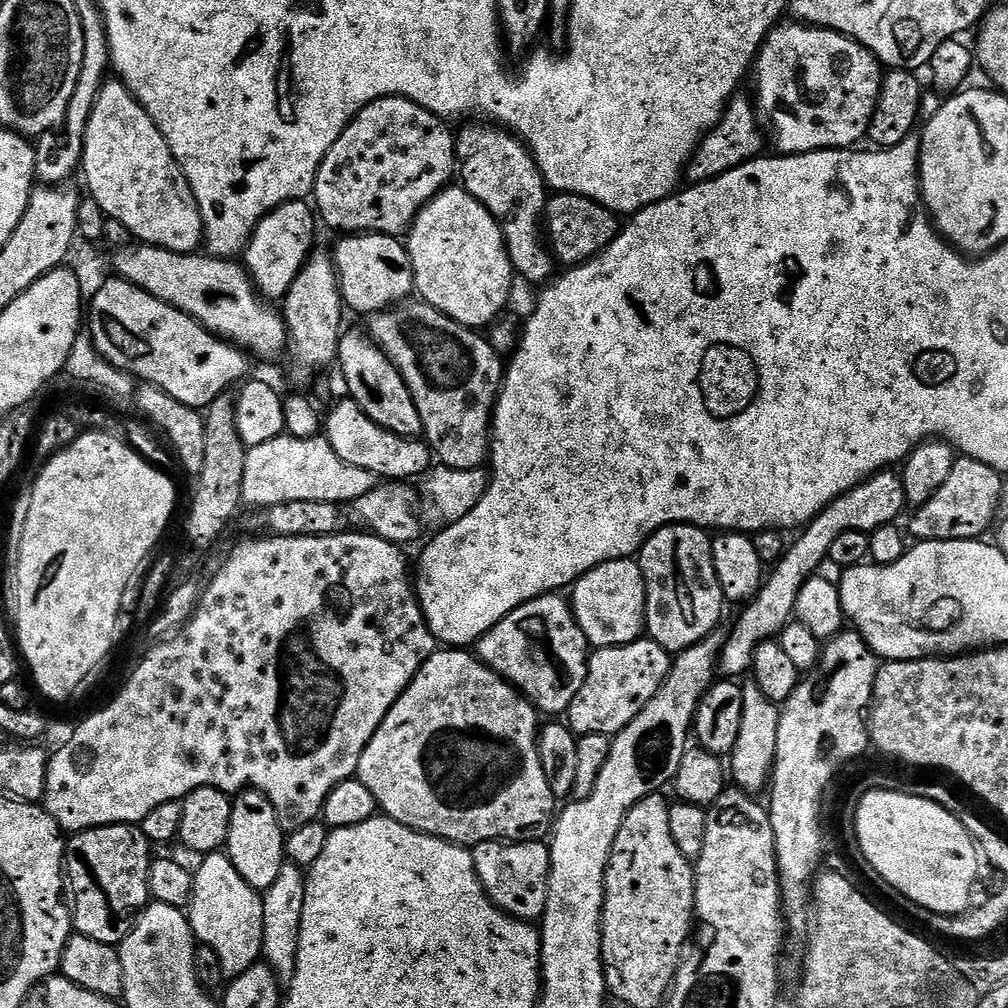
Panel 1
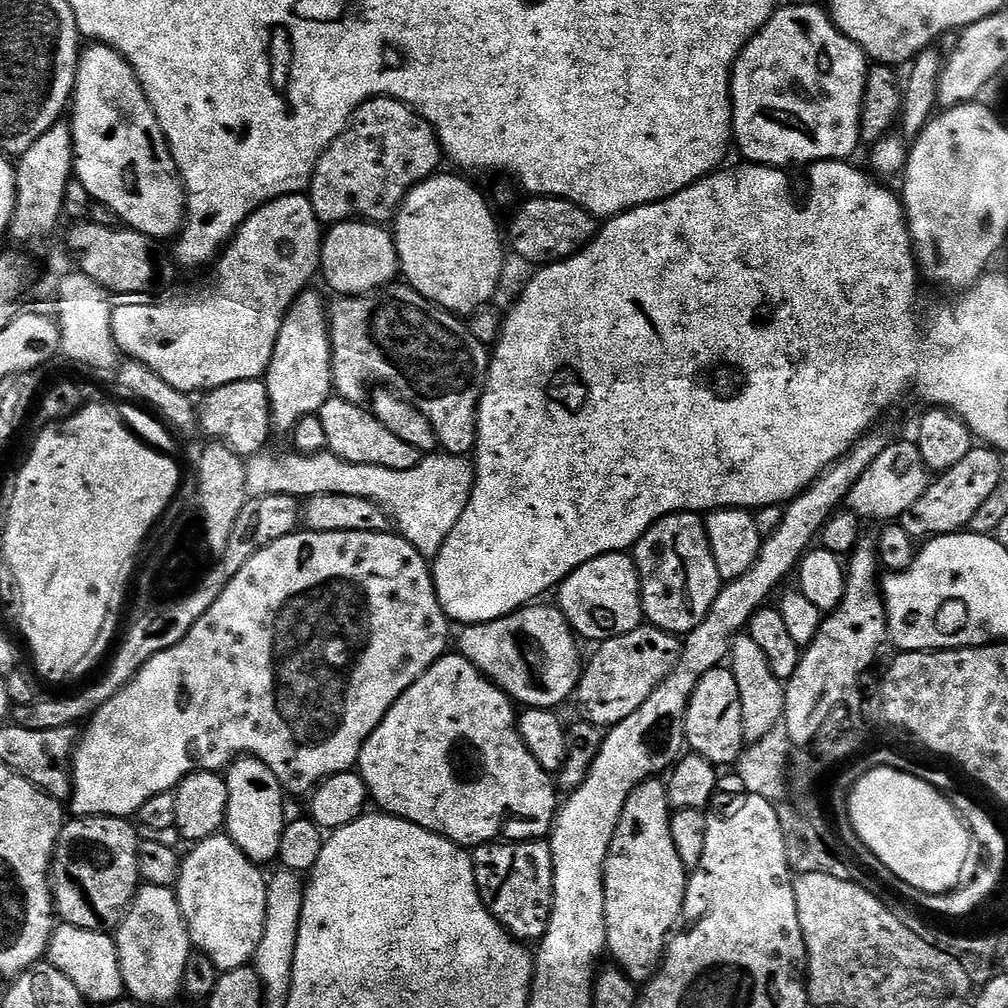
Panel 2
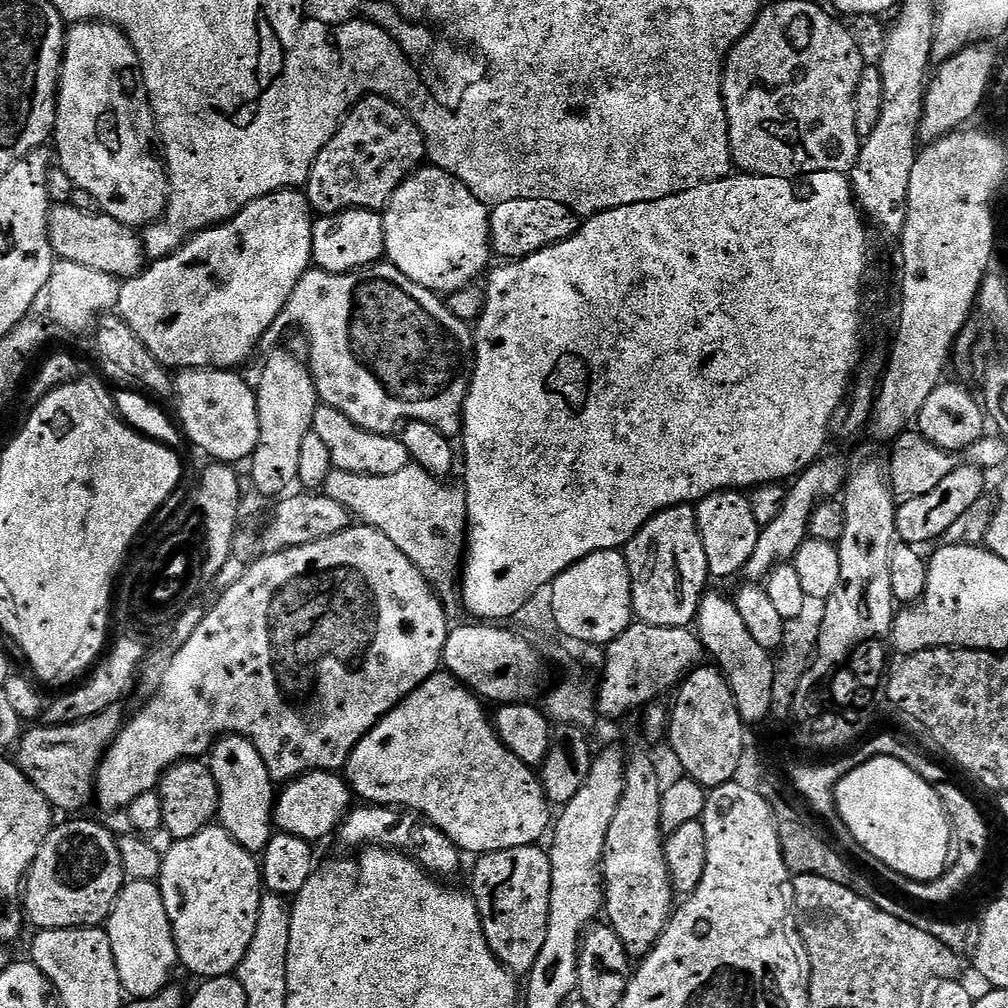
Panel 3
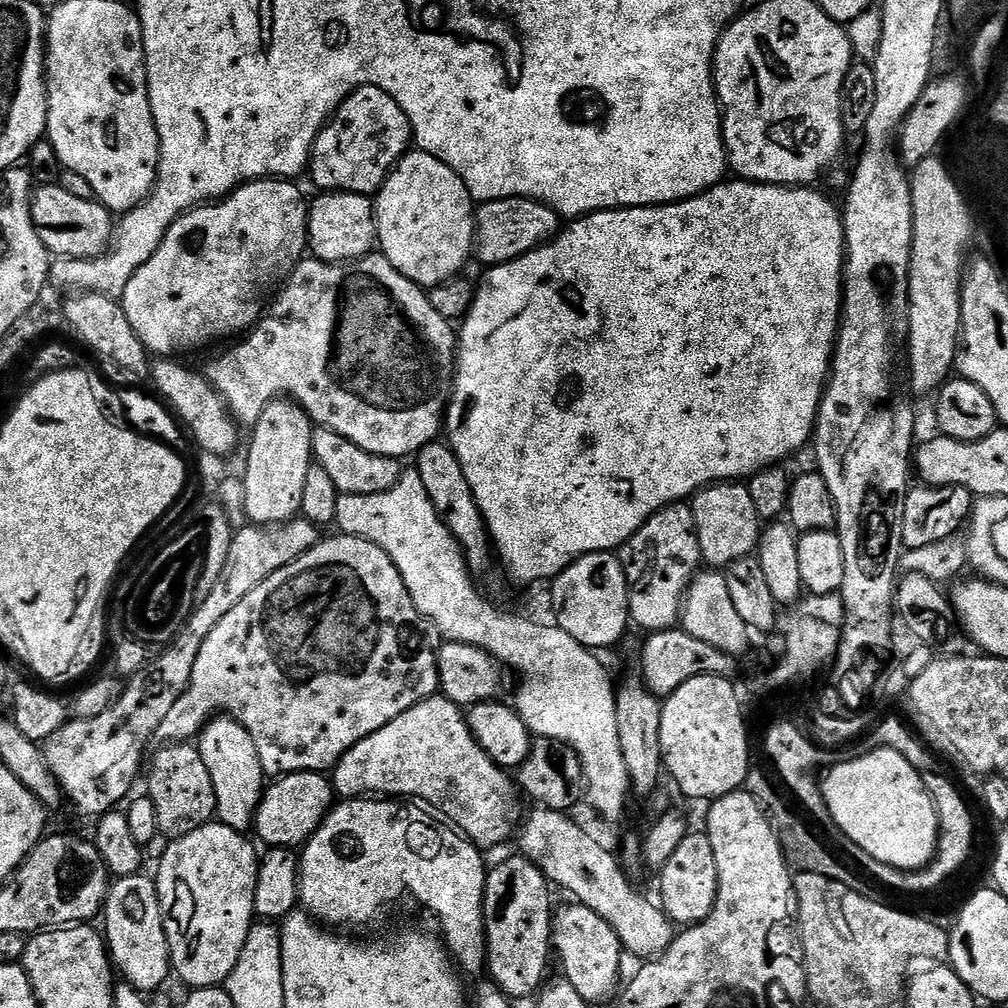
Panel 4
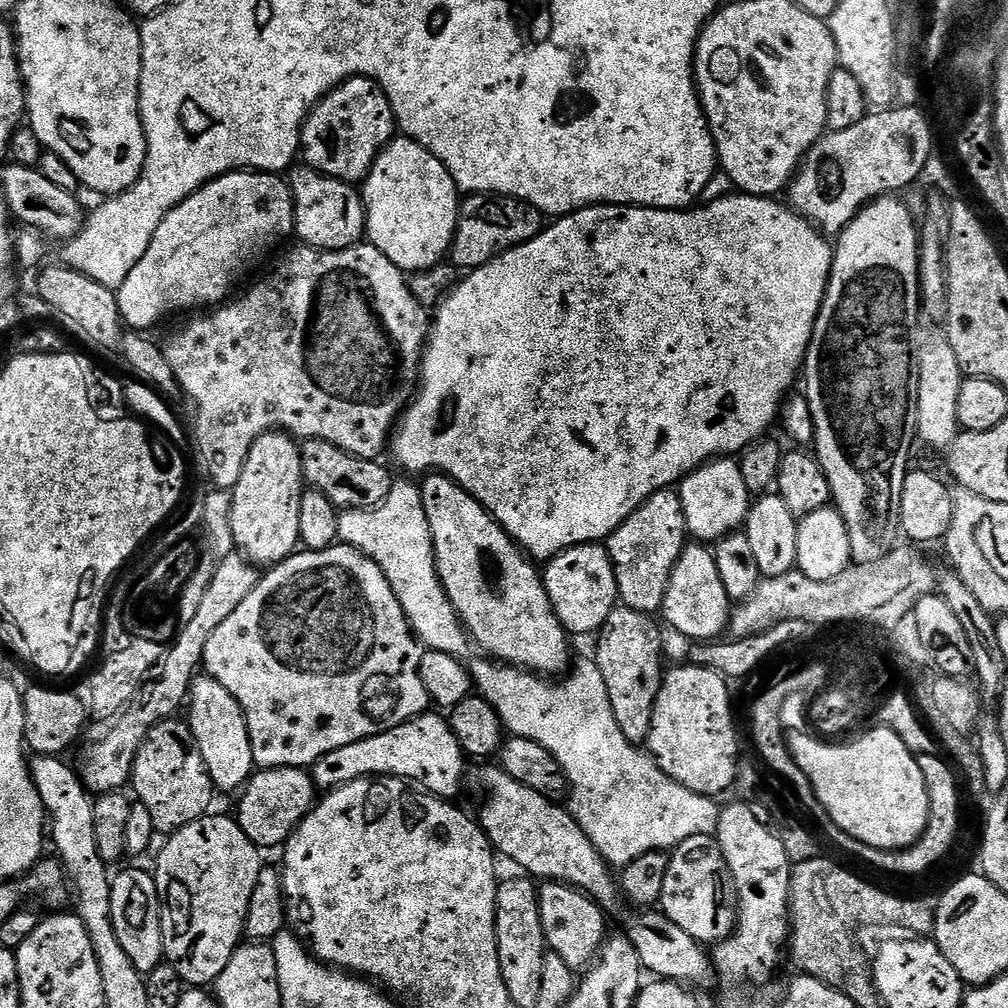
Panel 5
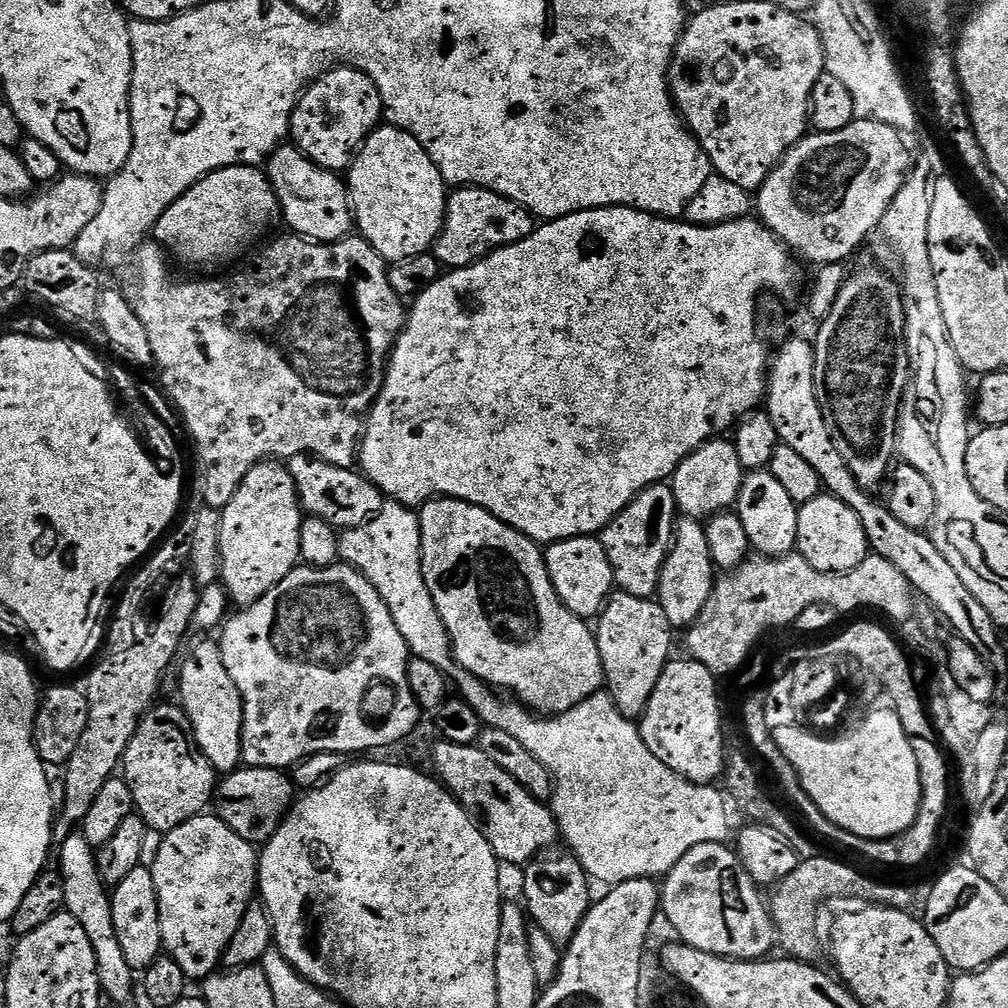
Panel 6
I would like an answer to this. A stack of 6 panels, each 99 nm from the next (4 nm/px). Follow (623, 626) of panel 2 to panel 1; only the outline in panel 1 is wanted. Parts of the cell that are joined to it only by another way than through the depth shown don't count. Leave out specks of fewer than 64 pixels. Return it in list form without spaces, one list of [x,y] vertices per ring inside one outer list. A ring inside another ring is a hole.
[[[635,559],[607,560],[581,576],[571,589],[570,603],[578,626],[593,649],[633,644],[646,628],[646,586]]]

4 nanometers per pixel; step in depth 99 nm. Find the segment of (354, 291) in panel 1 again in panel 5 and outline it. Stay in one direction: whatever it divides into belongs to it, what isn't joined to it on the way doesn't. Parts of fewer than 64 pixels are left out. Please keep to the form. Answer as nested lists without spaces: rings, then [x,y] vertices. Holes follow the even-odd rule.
[[[307,166],[291,169],[292,201],[296,203],[295,235],[301,236],[309,248],[325,248],[333,252],[361,243],[366,232],[364,197],[353,185],[332,176],[323,176]]]

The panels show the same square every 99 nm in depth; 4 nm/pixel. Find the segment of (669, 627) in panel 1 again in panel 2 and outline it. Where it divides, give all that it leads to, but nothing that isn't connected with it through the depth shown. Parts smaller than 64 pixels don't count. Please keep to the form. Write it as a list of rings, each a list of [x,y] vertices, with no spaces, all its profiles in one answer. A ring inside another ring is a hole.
[[[676,512],[653,524],[648,533],[636,543],[634,559],[640,575],[640,597],[644,607],[644,620],[651,627],[661,628],[677,638],[683,638],[704,621],[706,614],[710,614],[710,606],[714,606],[714,598],[718,598],[722,581],[708,541],[705,521],[697,513]]]

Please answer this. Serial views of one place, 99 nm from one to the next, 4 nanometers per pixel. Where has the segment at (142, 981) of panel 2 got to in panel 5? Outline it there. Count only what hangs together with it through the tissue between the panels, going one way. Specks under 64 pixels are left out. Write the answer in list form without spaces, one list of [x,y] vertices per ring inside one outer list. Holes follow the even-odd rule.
[[[128,868],[125,872],[115,873],[112,882],[112,917],[118,942],[130,957],[130,962],[138,966],[142,973],[149,974],[165,959],[164,935],[160,925],[160,895],[156,877],[151,871]]]

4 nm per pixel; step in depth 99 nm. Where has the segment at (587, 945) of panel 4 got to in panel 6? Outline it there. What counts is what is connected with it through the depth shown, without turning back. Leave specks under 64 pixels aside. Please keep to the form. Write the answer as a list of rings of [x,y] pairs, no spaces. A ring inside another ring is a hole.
[[[556,851],[543,853],[542,858],[531,861],[523,869],[525,872],[522,904],[527,915],[534,921],[535,927],[546,930],[546,934],[550,934],[550,938],[554,938],[556,944],[566,946],[582,926],[588,909],[594,903],[594,895],[592,896],[591,890],[588,889],[590,877],[579,860],[571,851]]]

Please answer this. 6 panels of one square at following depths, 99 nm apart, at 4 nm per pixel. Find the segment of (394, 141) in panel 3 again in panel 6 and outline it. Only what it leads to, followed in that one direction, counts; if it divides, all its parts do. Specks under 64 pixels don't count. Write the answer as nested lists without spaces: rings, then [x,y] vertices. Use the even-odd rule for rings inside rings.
[[[332,66],[323,74],[317,76],[301,92],[299,100],[296,101],[296,109],[292,111],[290,136],[295,147],[299,148],[308,159],[320,168],[326,168],[328,171],[337,174],[344,174],[352,167],[357,152],[364,147],[371,132],[375,132],[377,128],[381,127],[385,116],[382,94],[378,90],[374,78],[370,78],[357,68]]]

